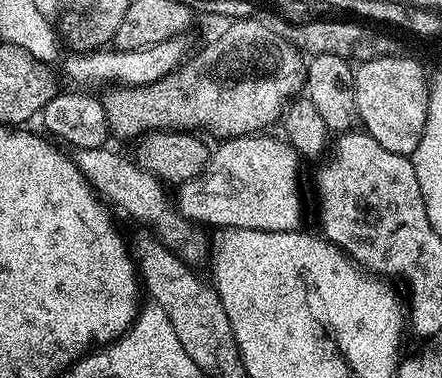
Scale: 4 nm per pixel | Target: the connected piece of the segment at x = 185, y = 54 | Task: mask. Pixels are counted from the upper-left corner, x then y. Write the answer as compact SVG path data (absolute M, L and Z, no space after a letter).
M173 36L164 39L163 43L155 43L155 47L143 47L135 51L123 51L116 47L102 47L96 51L82 51L74 57L69 57L65 61L64 76L71 77L75 81L79 81L80 86L89 86L96 81L109 81L105 83L118 83L124 85L146 85L147 83L155 83L159 79L163 79L163 75L171 75L171 71L175 71L182 65L184 61L189 60L191 56L191 48L189 49L188 36Z

